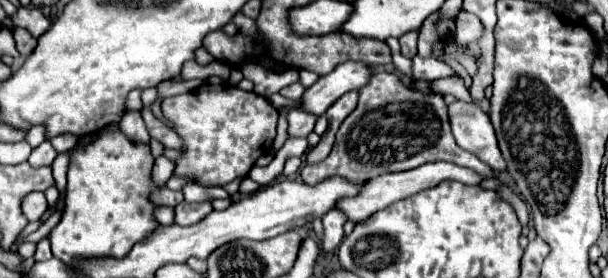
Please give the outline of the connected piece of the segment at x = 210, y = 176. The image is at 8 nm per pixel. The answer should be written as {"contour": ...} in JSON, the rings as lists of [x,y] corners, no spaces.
{"contour":[[[202,84],[188,94],[166,98],[162,102],[162,114],[168,122],[172,122],[172,130],[182,138],[182,154],[174,162],[174,174],[190,178],[200,186],[226,186],[232,180],[246,176],[254,162],[272,150],[272,142],[276,138],[278,110],[266,98],[228,84]]]}

